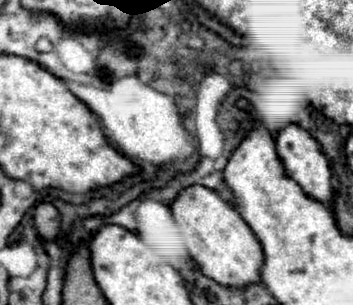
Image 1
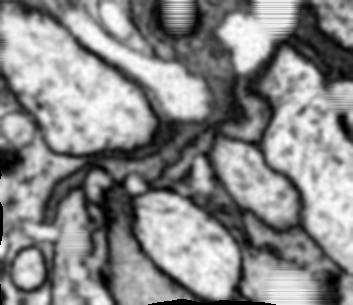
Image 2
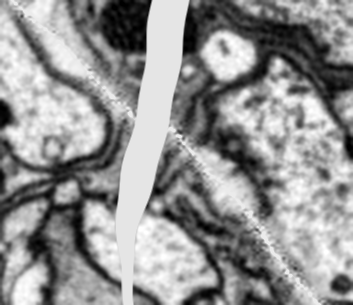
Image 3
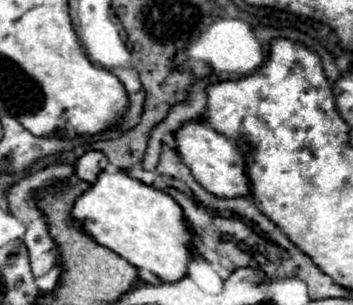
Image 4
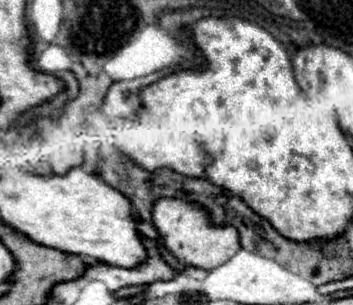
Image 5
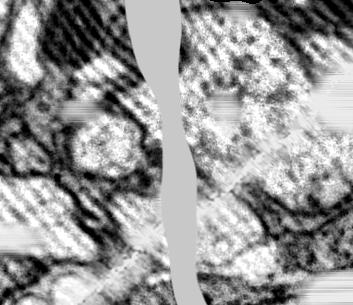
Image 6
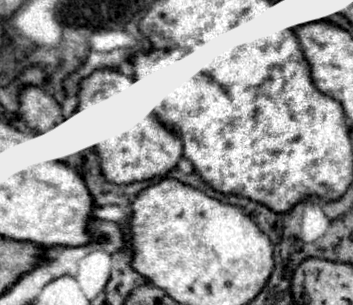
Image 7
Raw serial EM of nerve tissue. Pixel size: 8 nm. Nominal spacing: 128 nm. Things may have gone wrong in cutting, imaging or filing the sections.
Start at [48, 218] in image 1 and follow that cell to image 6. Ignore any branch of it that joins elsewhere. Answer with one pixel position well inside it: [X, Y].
[29, 157]

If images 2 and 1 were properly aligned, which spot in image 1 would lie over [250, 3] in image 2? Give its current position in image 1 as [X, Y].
[205, 36]

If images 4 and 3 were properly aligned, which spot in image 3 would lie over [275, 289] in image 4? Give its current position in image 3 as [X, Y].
[275, 301]

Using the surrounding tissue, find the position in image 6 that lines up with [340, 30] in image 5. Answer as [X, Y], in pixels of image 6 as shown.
[352, 34]

